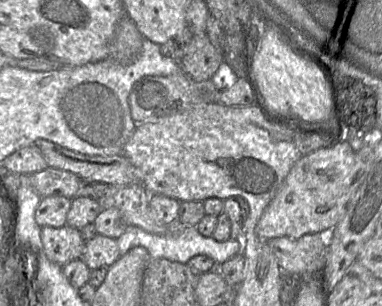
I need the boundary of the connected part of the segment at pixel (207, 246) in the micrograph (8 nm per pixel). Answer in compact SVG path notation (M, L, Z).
M181 223L166 225L170 226L170 232L166 235L152 234L140 227L128 226L125 232L116 239L120 256L125 255L133 247L142 246L148 250L151 260L164 258L170 261L188 263L196 255L206 255L212 258L218 266L233 256L239 253L242 254L242 239L229 239L228 241L219 242L213 237L201 235L196 226L187 226Z

